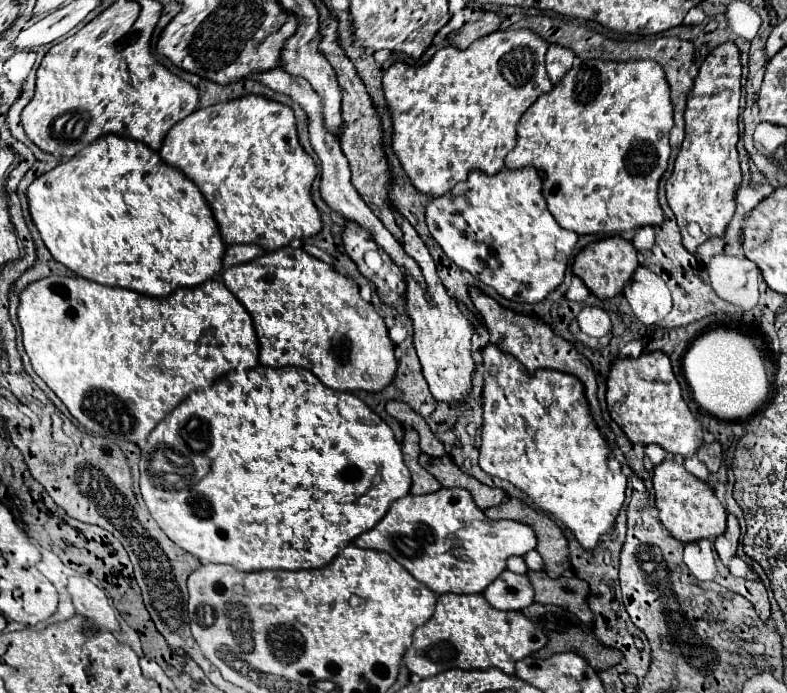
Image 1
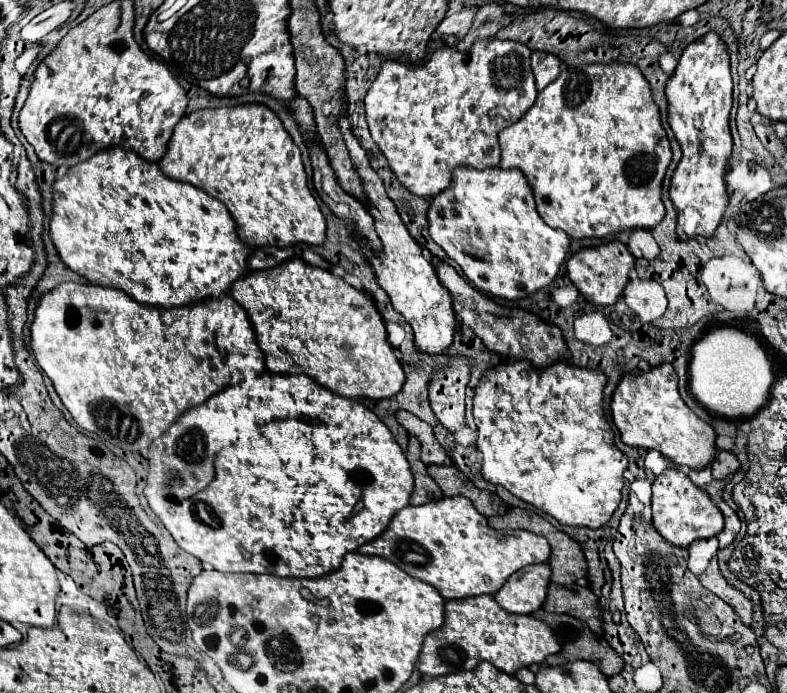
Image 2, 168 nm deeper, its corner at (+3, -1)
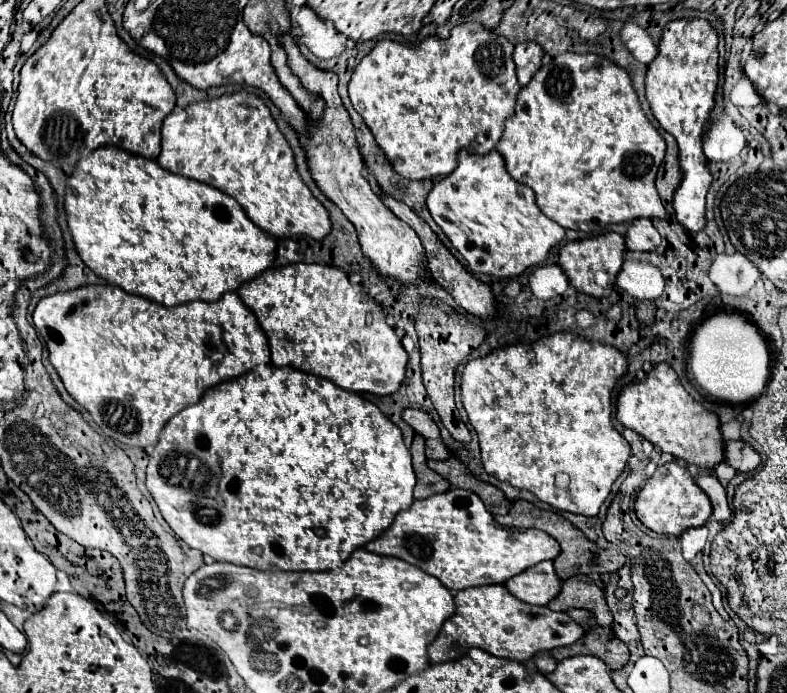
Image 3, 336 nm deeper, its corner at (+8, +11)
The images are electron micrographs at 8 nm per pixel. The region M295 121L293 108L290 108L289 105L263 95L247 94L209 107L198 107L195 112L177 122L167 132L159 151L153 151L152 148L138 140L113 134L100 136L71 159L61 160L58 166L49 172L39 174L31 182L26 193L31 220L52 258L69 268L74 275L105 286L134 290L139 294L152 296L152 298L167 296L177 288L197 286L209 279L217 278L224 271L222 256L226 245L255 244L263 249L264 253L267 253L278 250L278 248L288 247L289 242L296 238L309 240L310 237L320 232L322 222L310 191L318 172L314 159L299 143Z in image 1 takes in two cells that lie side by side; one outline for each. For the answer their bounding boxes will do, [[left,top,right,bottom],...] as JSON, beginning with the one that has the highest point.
[[159,94,322,253],[26,134,226,298]]

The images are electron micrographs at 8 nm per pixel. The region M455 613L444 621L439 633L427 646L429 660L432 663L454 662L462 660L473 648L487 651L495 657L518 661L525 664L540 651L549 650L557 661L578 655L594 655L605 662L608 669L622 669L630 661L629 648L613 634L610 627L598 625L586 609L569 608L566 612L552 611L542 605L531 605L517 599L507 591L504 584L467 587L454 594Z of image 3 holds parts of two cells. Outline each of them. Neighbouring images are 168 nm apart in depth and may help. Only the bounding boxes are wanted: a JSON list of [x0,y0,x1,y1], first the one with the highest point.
[[427,584,582,664],[550,609,630,669]]

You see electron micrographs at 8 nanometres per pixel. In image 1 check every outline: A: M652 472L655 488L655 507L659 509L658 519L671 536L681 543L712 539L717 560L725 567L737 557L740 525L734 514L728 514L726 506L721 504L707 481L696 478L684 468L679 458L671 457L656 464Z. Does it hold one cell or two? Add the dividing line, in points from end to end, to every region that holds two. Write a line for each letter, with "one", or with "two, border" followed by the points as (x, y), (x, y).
A: two, border (728, 514), (726, 516), (724, 532), (713, 540)

